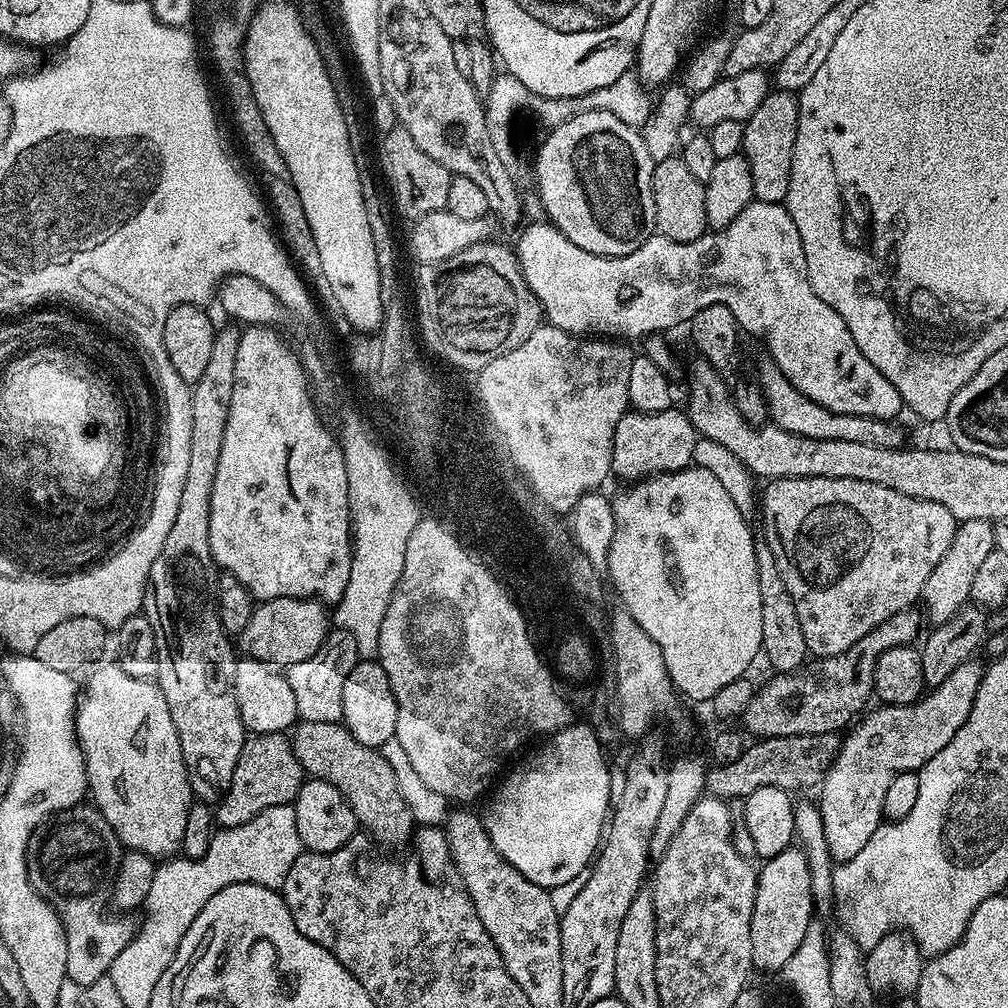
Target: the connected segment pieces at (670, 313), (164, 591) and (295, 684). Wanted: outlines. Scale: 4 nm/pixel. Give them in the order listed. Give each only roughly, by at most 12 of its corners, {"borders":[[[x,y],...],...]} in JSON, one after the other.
{"borders":[[[784,204],[595,256],[514,244],[543,319],[581,338],[725,304],[806,398],[889,422],[898,390],[806,274]],[[241,329],[192,385],[190,467],[144,608],[197,801],[246,729],[220,621],[210,490]],[[333,627],[310,658],[287,665],[298,717],[343,721],[342,686],[360,660]]]}

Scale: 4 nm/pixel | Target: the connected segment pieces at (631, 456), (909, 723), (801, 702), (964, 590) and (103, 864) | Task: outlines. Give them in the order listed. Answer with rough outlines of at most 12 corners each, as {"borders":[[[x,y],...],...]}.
{"borders":[[[629,410],[614,429],[613,477],[693,463],[687,411]],[[985,665],[847,729],[818,785],[833,861],[885,819],[886,790],[970,718]],[[905,610],[842,654],[760,684],[756,738],[843,733],[873,699],[874,666],[921,635]],[[993,521],[957,523],[920,600],[939,626],[969,603],[997,548]],[[88,802],[28,843],[68,979],[105,979],[137,925],[107,912],[122,845]]]}

